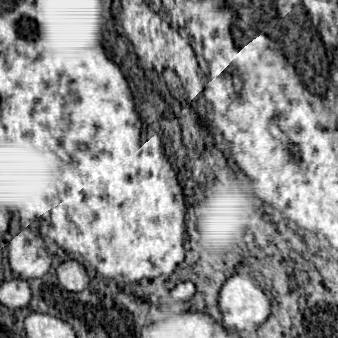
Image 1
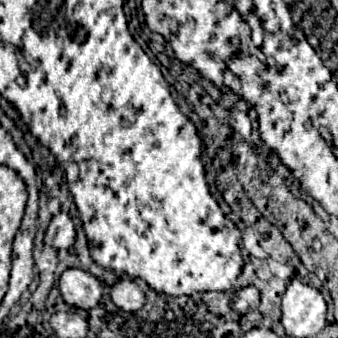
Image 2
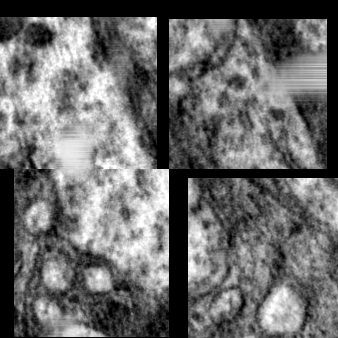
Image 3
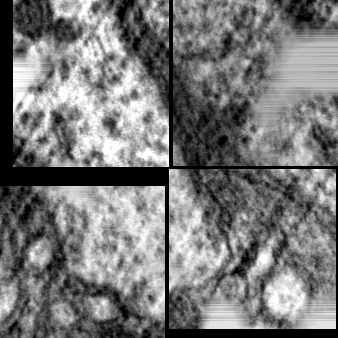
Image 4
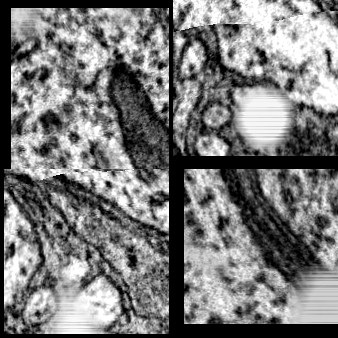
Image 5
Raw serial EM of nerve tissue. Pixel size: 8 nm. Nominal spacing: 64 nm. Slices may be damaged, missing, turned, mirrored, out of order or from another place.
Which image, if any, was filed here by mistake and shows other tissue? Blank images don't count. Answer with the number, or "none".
none

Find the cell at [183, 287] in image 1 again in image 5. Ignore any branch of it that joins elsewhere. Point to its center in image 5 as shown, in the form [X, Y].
[41, 307]

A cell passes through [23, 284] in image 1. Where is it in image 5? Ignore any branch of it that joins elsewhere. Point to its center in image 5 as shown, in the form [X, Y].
[211, 147]

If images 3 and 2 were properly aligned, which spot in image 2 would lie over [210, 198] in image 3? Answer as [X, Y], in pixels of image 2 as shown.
[216, 207]

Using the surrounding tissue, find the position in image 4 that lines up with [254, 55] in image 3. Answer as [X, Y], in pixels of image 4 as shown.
[275, 31]

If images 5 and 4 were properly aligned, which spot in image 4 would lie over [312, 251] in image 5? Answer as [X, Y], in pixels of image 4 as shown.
[181, 83]

